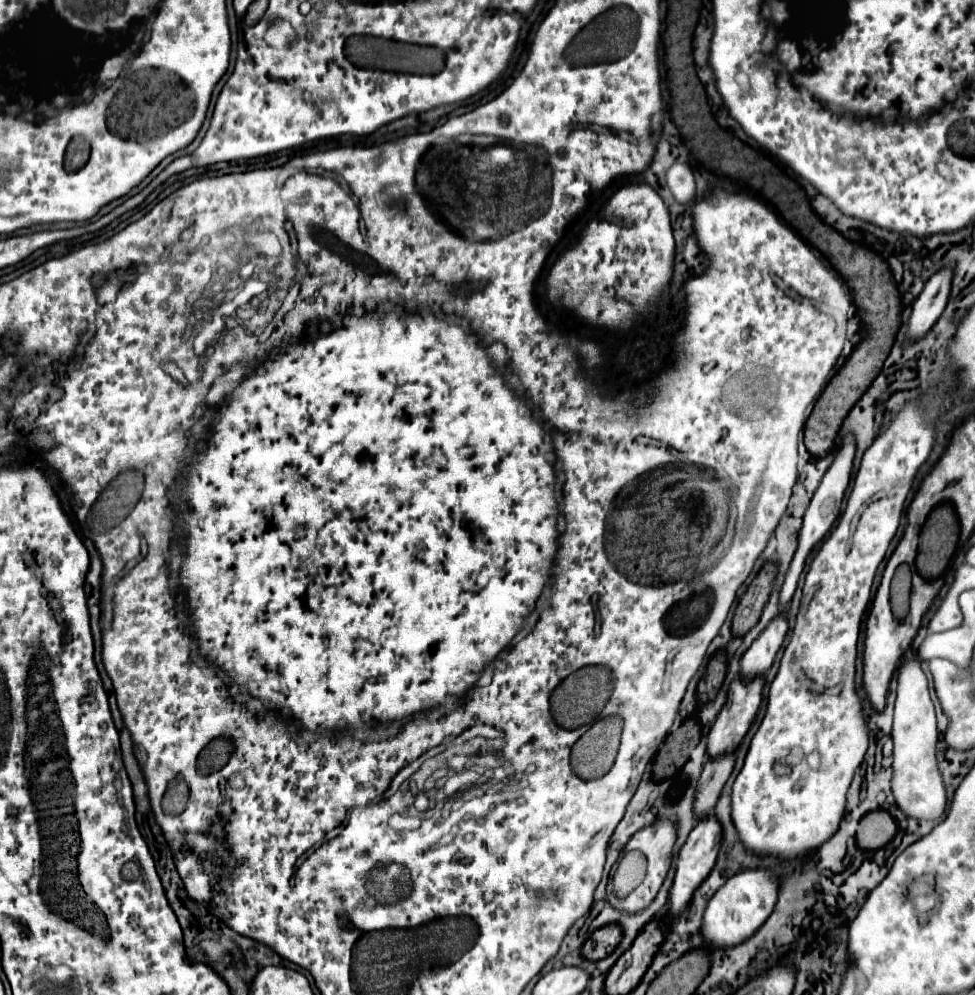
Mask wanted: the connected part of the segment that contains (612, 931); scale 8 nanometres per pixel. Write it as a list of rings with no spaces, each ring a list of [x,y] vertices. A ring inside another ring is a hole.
[[[617,924],[603,926],[601,930],[593,932],[593,936],[583,944],[583,956],[587,960],[601,960],[615,950],[615,946],[621,942],[621,938],[623,938],[621,926],[617,926]]]

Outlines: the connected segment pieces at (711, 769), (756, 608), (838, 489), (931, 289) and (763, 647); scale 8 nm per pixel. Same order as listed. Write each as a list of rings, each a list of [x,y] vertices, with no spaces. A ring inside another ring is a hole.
[[[733,752],[707,760],[703,774],[699,778],[699,784],[697,784],[697,794],[695,794],[695,810],[699,818],[707,816],[713,810],[733,766],[735,766]]]
[[[761,568],[755,580],[749,584],[747,592],[743,594],[741,602],[737,604],[735,618],[733,618],[733,634],[741,636],[747,630],[751,630],[759,618],[761,618],[761,608],[769,600],[769,594],[775,584],[775,574],[769,568]]]
[[[851,434],[845,436],[845,438],[841,440],[839,448],[837,448],[837,452],[835,452],[833,464],[831,464],[829,470],[825,472],[825,476],[823,476],[819,488],[815,490],[815,496],[811,498],[811,504],[809,504],[809,508],[807,508],[807,512],[805,512],[805,518],[803,518],[803,528],[801,528],[801,532],[799,532],[799,548],[797,548],[797,552],[795,552],[795,558],[793,558],[791,566],[789,566],[785,584],[781,586],[779,606],[785,606],[785,604],[791,602],[793,592],[795,592],[795,588],[797,588],[797,580],[799,580],[799,576],[801,576],[801,572],[803,572],[807,554],[809,554],[811,548],[813,548],[813,546],[829,532],[829,528],[833,526],[835,518],[837,518],[839,512],[841,512],[843,494],[845,494],[845,490],[847,490],[847,486],[849,486],[849,478],[851,478],[851,468],[853,468],[853,458],[855,458],[855,448],[857,448],[857,446],[855,446],[855,438],[853,438]]]
[[[943,268],[941,272],[929,278],[921,296],[913,304],[913,314],[907,324],[909,340],[923,338],[929,332],[929,328],[937,322],[937,318],[943,314],[949,300],[951,280],[953,280],[953,268]]]
[[[785,606],[779,612],[779,616],[775,616],[769,622],[769,626],[759,634],[759,638],[743,654],[741,676],[753,678],[753,676],[765,674],[771,668],[771,664],[775,660],[775,654],[785,640],[787,630],[789,630],[789,624],[787,624],[787,606]]]

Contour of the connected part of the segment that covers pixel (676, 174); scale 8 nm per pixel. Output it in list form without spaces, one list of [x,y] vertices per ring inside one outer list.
[[[675,164],[667,172],[667,184],[677,202],[685,204],[695,198],[695,178],[692,169],[686,164]]]

